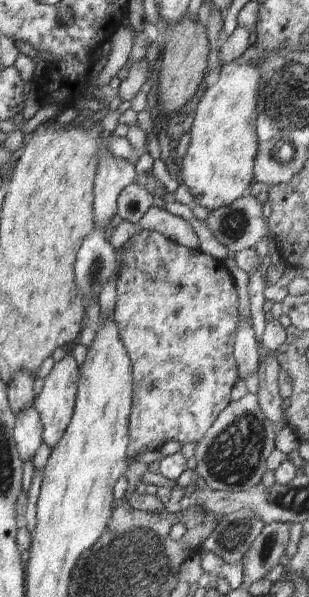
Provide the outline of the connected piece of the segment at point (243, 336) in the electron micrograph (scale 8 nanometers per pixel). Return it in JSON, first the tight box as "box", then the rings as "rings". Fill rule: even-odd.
{"box":[234,317,260,380],"rings":[[[250,317],[239,318],[238,330],[235,334],[234,356],[239,378],[245,380],[259,369],[258,348],[260,346],[253,329]]]}

